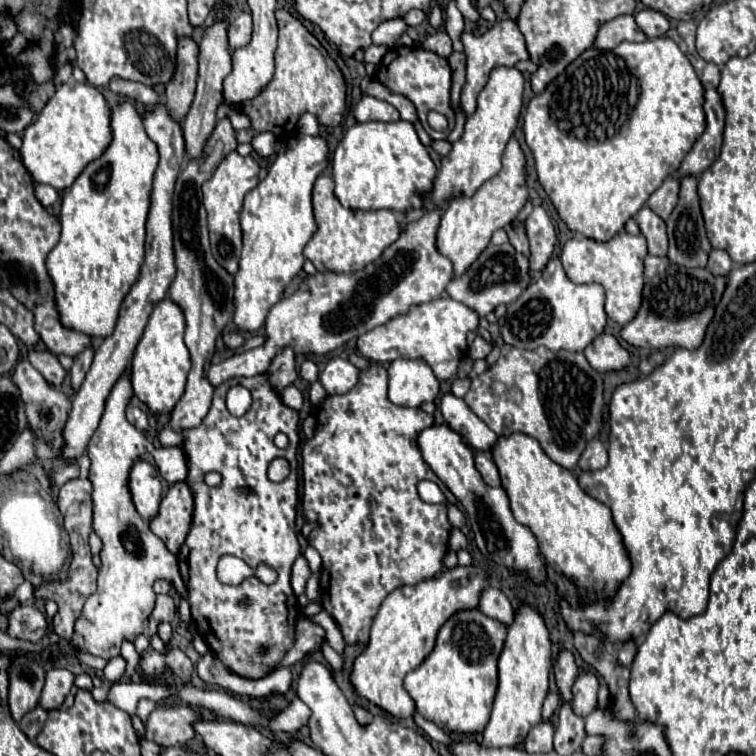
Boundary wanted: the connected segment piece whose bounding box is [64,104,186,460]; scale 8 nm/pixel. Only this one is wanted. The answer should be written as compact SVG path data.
M158 104L156 108L146 110L144 126L146 126L146 134L150 136L152 142L156 142L158 152L160 152L160 162L158 162L158 168L154 174L154 184L152 184L152 194L150 194L150 212L148 212L148 220L146 220L146 262L142 266L138 282L132 286L132 290L126 294L124 302L122 302L114 332L100 342L98 350L94 352L94 360L86 374L86 380L72 400L72 410L70 410L66 428L64 428L64 438L66 438L64 458L70 458L70 460L76 460L86 450L94 430L100 424L100 418L104 412L104 402L106 402L112 386L122 376L122 372L128 368L130 358L134 356L134 346L142 338L142 332L150 318L150 310L154 310L158 300L162 300L166 296L168 286L176 274L174 234L172 234L172 194L174 194L176 176L182 170L182 166L186 164L186 144L184 144L184 136L182 136L182 124L170 118L164 104Z

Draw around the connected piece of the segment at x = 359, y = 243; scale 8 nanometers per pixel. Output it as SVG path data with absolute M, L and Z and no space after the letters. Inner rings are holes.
M326 174L318 176L314 184L312 202L314 202L314 216L318 222L318 230L306 244L304 256L318 270L332 270L332 272L362 270L366 264L380 258L380 254L400 236L400 224L392 210L362 212L362 210L344 208L334 196L334 180Z

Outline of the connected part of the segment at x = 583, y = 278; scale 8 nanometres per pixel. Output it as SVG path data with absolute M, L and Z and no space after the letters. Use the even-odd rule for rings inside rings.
M618 232L608 242L596 242L586 236L574 236L562 246L562 266L566 276L574 284L598 282L606 290L606 314L620 326L628 324L642 302L642 286L644 286L644 258L646 258L646 238L632 236L628 232Z

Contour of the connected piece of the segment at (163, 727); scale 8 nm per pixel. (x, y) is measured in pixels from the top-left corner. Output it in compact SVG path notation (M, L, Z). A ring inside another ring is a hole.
M186 704L180 706L164 706L156 708L148 718L146 740L158 742L160 746L178 746L192 740L194 722L200 722L202 714Z

